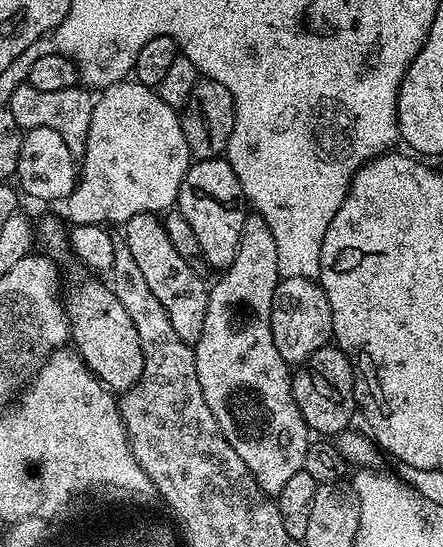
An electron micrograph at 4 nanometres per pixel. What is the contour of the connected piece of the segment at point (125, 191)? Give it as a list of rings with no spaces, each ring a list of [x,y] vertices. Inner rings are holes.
[[[134,80],[120,81],[103,89],[93,103],[86,150],[80,161],[80,177],[65,205],[67,219],[78,225],[118,226],[142,215],[169,211],[176,204],[182,178],[191,163],[192,155],[181,128],[179,113],[167,106],[155,89]]]

